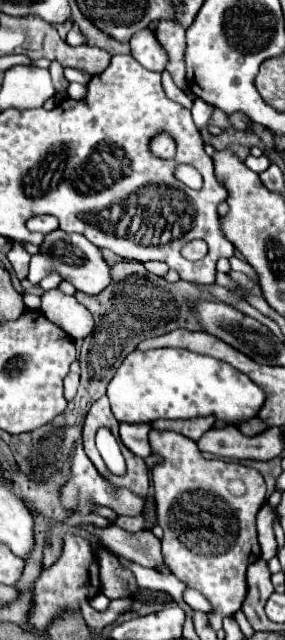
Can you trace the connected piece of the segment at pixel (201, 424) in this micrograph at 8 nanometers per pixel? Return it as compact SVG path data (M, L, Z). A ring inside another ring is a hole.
M196 417L196 419L158 419L152 421L150 425L154 429L168 429L168 431L176 431L182 433L194 441L198 441L202 437L202 433L206 433L212 425L214 425L214 417Z

